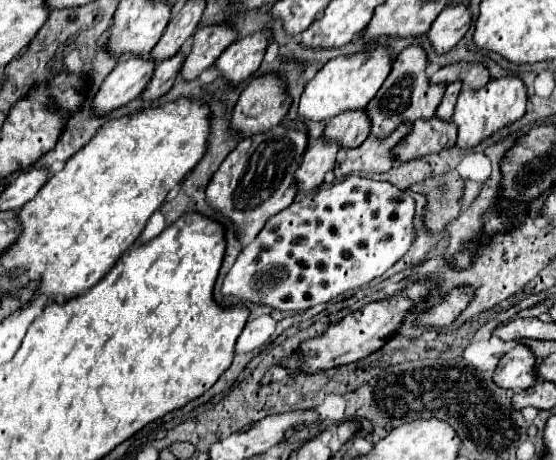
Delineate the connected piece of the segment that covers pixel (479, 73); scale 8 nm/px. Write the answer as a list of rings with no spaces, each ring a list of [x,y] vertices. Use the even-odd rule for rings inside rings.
[[[454,63],[446,65],[430,77],[430,83],[462,81],[470,89],[480,89],[490,81],[490,71],[482,63]]]

